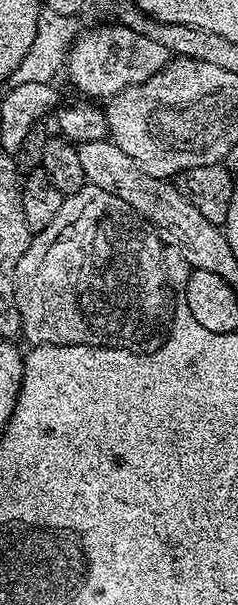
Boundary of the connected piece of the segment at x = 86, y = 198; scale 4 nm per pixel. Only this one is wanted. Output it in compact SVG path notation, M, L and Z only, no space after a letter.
M91 185L78 189L78 193L65 198L62 209L58 209L58 217L54 217L54 221L50 221L50 225L46 225L46 229L33 234L32 242L29 243L26 253L22 253L22 257L16 266L16 304L20 314L20 330L23 338L28 338L29 344L32 345L42 343L108 345L116 337L132 336L134 332L147 330L147 327L151 326L151 323L155 323L155 320L163 314L163 310L167 306L167 303L164 303L163 274L160 272L160 258L164 256L165 248L166 244L160 238L160 232L112 191L98 189Z

